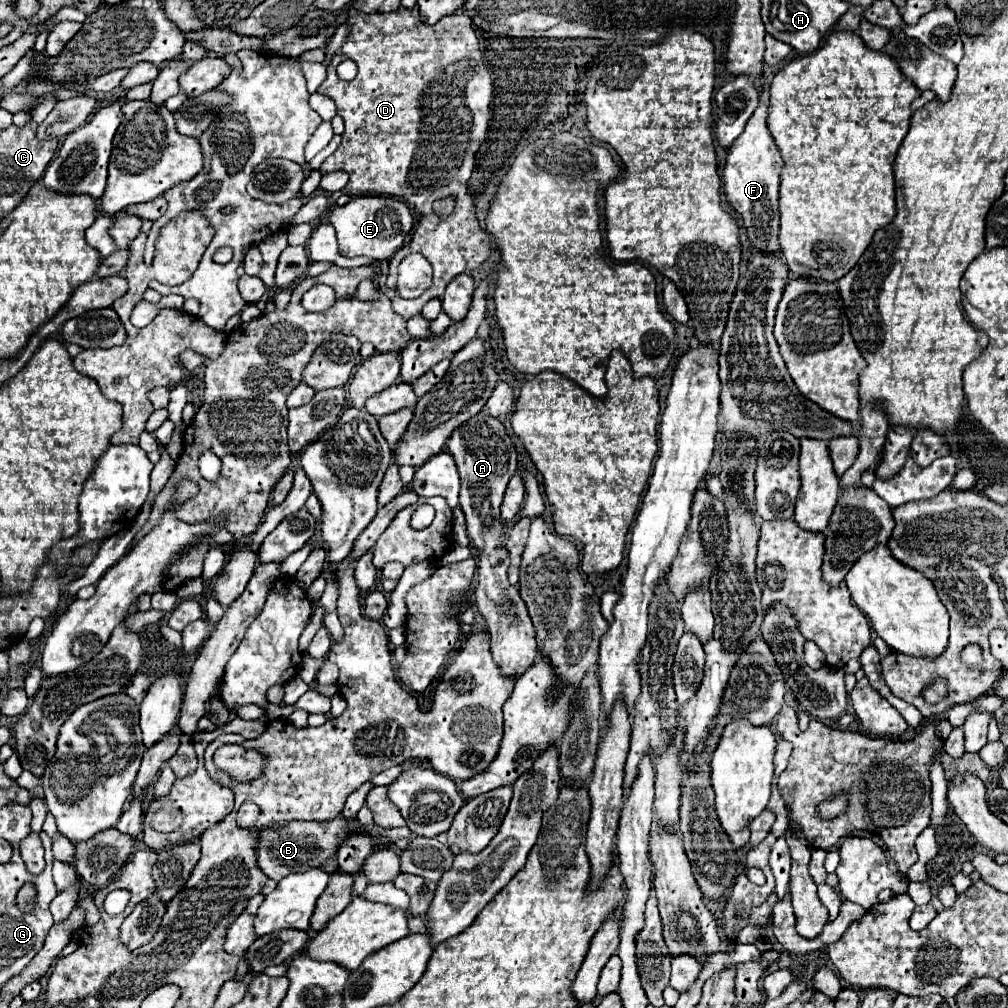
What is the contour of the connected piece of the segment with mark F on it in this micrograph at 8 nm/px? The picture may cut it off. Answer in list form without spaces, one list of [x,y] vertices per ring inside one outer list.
[[[759,104],[753,116],[747,120],[743,134],[731,144],[727,164],[723,170],[725,194],[731,206],[743,216],[749,242],[759,252],[779,252],[779,210],[777,210],[777,196],[779,196],[779,174],[783,168],[781,154],[771,138],[767,128],[767,114],[769,104]]]

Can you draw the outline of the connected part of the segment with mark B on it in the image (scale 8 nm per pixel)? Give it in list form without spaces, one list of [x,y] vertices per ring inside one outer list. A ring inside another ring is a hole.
[[[343,814],[335,816],[335,820],[329,820],[329,822],[275,824],[261,832],[261,840],[259,840],[259,848],[257,848],[257,864],[271,880],[279,882],[281,878],[293,874],[293,872],[307,872],[311,868],[321,868],[331,856],[337,854],[339,846],[347,840],[347,836],[361,834],[361,832],[365,836],[369,836],[373,842],[377,838],[389,838],[391,842],[397,842],[399,838],[407,838],[411,834],[411,830],[407,826],[405,828],[381,828],[381,826],[373,824],[373,828],[367,830],[359,822],[359,818],[345,818]]]

